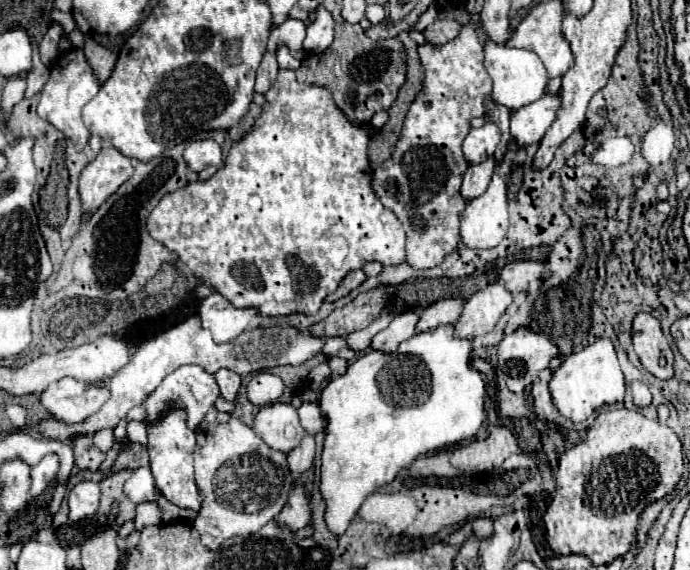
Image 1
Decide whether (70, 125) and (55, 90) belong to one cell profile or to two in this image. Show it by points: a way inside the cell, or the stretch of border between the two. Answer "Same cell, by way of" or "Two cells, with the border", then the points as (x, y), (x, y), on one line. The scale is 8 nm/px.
Same cell, by way of (61, 108)

